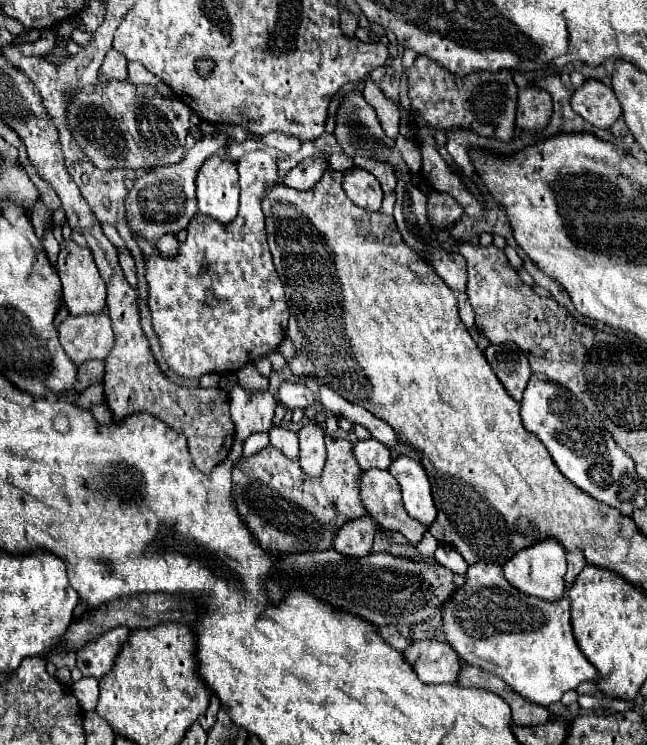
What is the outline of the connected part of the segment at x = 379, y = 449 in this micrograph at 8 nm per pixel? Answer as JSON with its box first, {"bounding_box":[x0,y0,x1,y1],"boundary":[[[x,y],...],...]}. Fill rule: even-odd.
{"bounding_box":[353,438,391,470],"boundary":[[[375,438],[357,442],[353,446],[353,454],[355,460],[359,464],[361,470],[369,470],[369,468],[379,468],[379,470],[387,470],[391,464],[391,452],[385,444],[381,444]]]}

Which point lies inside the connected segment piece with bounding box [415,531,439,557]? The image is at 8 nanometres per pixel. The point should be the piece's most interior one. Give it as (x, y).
(427, 546)

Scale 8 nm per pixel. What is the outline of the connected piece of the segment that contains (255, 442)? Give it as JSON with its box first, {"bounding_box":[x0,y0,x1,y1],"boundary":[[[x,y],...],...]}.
{"bounding_box":[241,432,269,460],"boundary":[[[263,432],[263,434],[251,434],[251,438],[247,438],[247,442],[243,444],[243,454],[241,454],[241,460],[243,458],[249,458],[253,454],[257,454],[261,448],[265,448],[269,444],[269,436]]]}

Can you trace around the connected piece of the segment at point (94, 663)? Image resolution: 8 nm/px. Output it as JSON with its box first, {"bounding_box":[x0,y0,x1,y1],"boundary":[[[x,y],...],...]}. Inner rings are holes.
{"bounding_box":[77,626,131,680],"boundary":[[[115,626],[91,644],[85,644],[77,652],[77,668],[83,672],[83,676],[101,680],[105,674],[109,674],[115,666],[119,648],[123,648],[129,634],[131,630],[127,626]]]}

